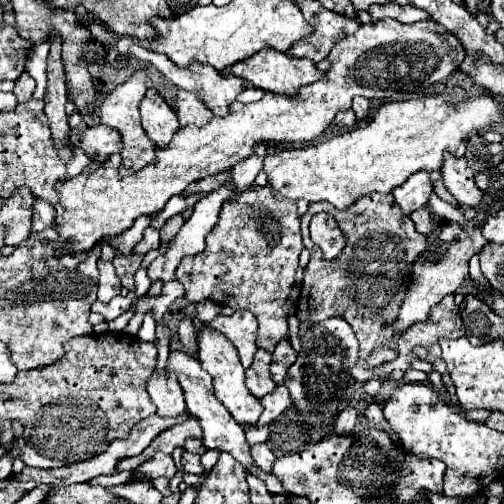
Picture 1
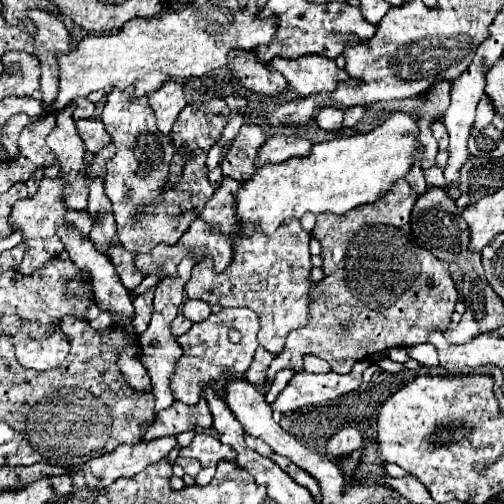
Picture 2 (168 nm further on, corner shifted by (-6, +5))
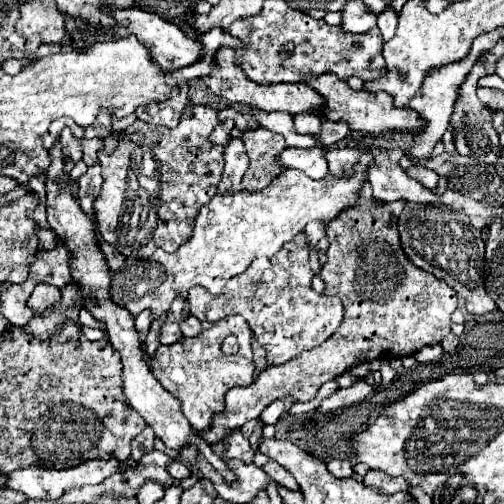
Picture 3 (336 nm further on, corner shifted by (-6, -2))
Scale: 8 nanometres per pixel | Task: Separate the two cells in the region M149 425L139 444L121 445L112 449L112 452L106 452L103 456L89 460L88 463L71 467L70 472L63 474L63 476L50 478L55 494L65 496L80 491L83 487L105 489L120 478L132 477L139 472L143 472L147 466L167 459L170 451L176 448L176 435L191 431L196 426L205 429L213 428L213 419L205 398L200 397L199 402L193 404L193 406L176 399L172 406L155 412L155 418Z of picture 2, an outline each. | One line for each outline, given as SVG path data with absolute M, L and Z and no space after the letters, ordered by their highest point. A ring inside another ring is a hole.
M200 397L199 402L193 406L176 399L172 406L155 412L155 418L149 425L144 438L141 438L145 443L167 435L191 431L196 426L213 428L213 419L205 398Z
M167 435L160 439L152 440L151 443L139 442L134 445L121 445L112 449L112 452L106 452L103 456L93 458L88 463L70 468L70 472L63 476L53 476L50 478L51 486L55 489L56 495L69 495L80 491L83 487L105 489L112 483L123 477L132 477L139 472L143 472L147 466L159 463L160 460L167 459L171 450L177 445L176 435Z

